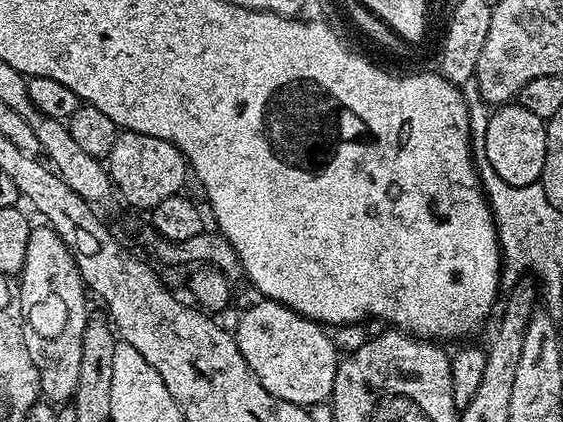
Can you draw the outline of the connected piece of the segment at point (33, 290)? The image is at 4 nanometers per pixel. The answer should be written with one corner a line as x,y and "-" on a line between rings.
49,224
35,225
28,236
28,244
24,252
24,264
20,271
22,283
17,283
16,298
20,303
22,316
25,319
24,340
32,364
39,370
39,388
41,397
47,403
66,404
74,397
77,380
80,373
81,340
84,337
84,328
88,319
86,312
86,298
88,291
82,281
82,274
74,259
74,253
64,244
64,240

